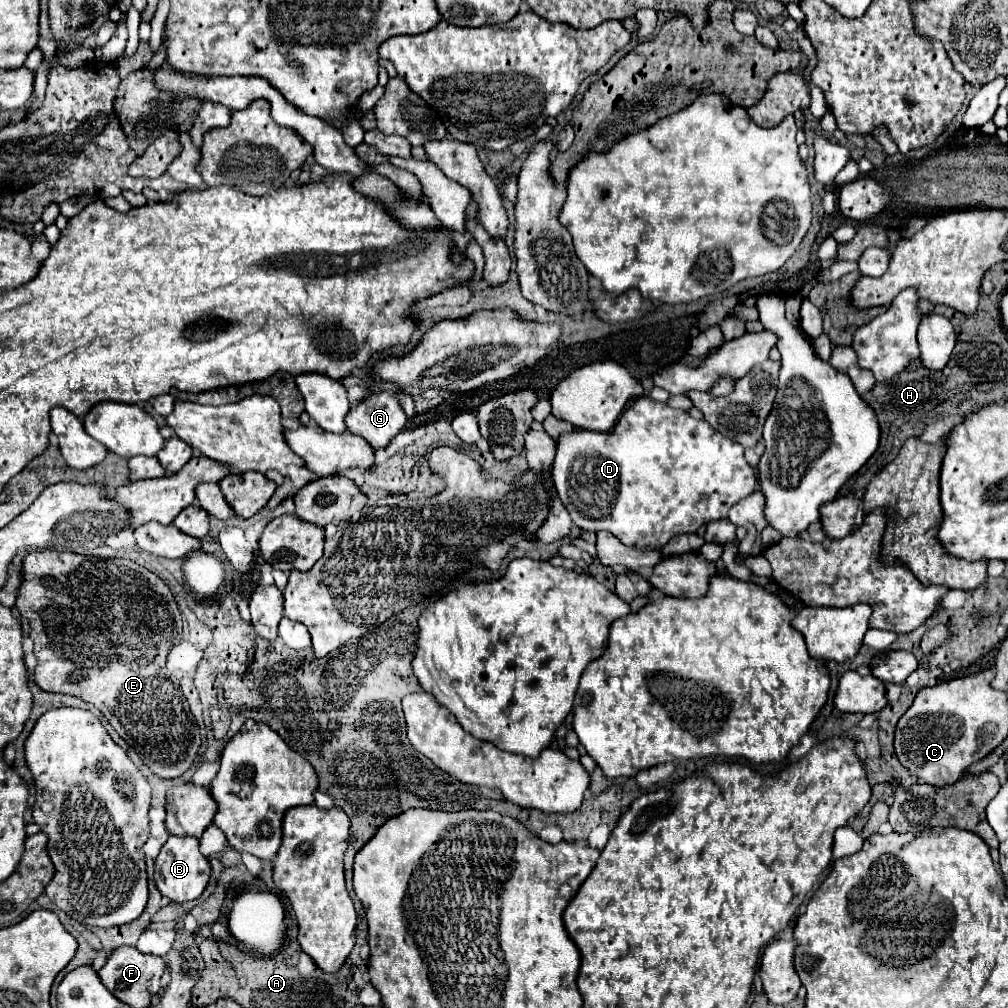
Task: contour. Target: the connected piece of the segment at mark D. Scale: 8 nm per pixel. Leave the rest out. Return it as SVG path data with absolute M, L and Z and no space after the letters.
M651 398L635 400L611 432L573 430L559 436L551 478L571 520L581 530L607 530L623 544L639 548L663 548L673 536L697 532L713 520L727 518L729 508L753 494L757 484L755 470L743 458L743 446L739 442L725 438L705 420L695 420L687 412Z

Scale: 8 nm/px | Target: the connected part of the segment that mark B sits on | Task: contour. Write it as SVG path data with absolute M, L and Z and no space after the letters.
M169 836L159 856L155 858L155 886L165 898L177 904L199 898L209 882L209 872L211 872L209 860L199 852L199 840L193 838Z

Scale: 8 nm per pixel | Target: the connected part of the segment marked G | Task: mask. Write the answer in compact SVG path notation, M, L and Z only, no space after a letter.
M373 392L351 406L345 424L347 430L363 436L373 448L385 448L401 432L407 416L391 392Z

